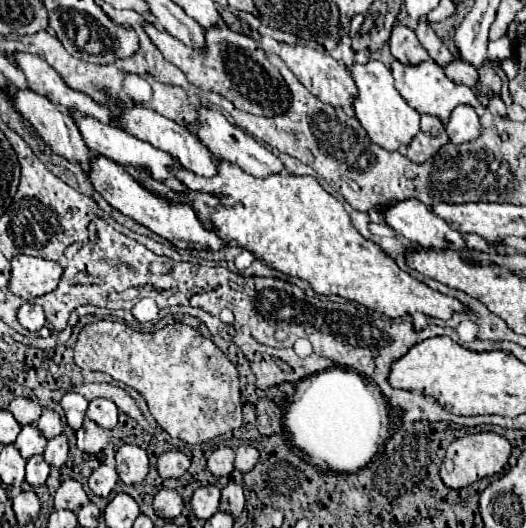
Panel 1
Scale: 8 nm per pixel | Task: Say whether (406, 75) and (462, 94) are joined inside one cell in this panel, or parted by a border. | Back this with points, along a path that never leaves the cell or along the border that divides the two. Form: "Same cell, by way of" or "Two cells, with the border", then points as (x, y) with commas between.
Same cell, by way of (434, 88)

